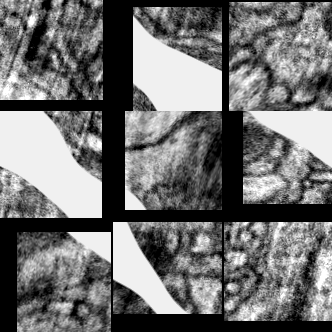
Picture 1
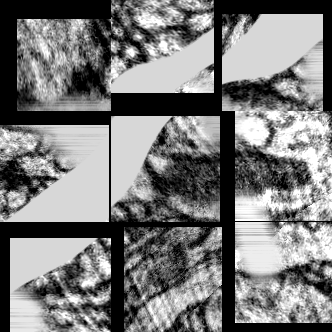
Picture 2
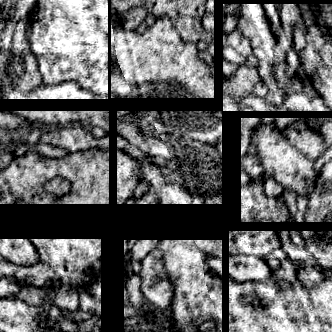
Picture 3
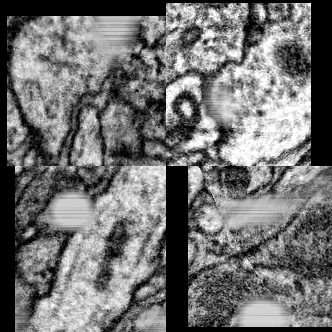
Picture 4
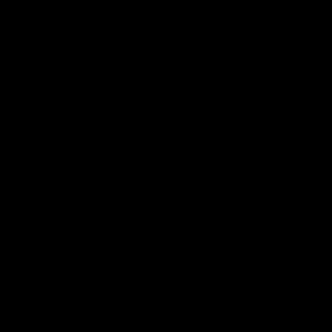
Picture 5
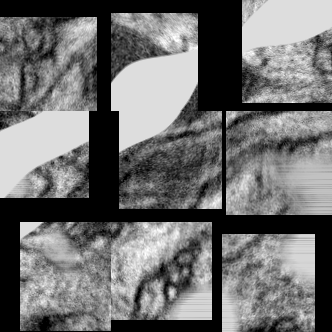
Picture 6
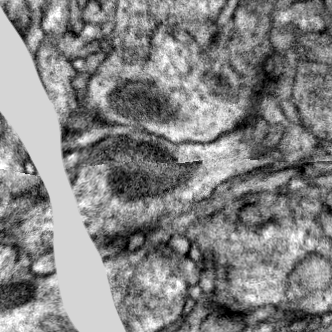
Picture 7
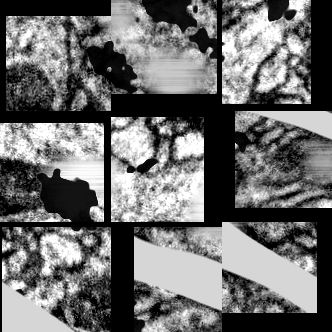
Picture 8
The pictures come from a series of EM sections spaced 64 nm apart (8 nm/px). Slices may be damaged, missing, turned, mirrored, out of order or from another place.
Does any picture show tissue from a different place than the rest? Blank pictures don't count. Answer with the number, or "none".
4

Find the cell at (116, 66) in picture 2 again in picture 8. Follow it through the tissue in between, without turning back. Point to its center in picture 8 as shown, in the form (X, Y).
(53, 250)

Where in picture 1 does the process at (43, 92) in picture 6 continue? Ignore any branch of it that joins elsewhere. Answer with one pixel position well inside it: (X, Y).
(258, 168)

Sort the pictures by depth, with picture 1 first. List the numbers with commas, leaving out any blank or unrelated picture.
1, 7, 3, 8, 6, 2

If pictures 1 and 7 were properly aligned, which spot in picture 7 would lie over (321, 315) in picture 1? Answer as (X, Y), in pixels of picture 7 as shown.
(168, 97)

